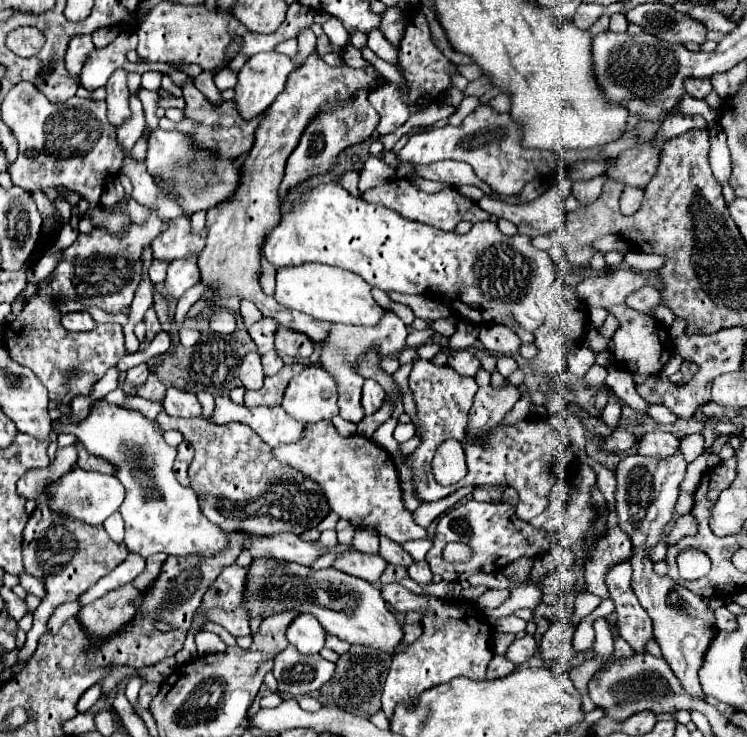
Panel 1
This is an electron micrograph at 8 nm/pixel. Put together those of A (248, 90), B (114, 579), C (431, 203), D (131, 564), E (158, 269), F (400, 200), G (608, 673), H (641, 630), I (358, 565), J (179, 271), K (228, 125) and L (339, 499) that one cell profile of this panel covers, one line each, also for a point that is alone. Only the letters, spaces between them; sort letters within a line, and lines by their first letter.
A
B D
C F
E
G
H
I
J
K
L

